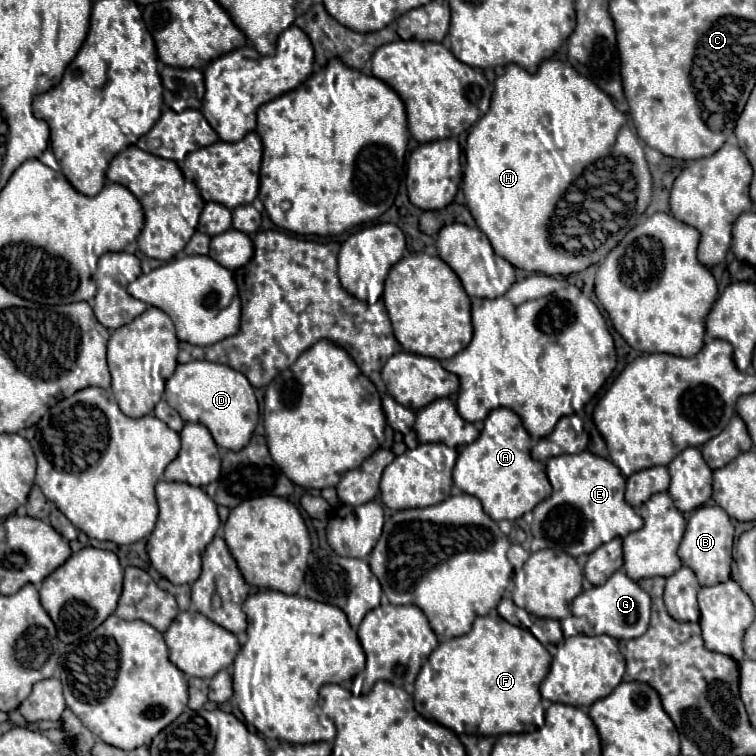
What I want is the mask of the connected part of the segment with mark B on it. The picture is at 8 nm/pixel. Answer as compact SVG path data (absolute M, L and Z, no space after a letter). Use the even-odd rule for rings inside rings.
M701 506L697 508L685 528L679 558L687 568L691 568L701 586L715 586L723 580L729 580L731 574L731 550L733 550L733 522L719 506Z

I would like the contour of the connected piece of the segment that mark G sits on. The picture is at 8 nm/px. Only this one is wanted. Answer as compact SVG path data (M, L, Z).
M617 570L603 586L583 590L571 604L571 614L587 620L587 624L583 626L583 634L587 636L607 634L617 640L629 640L645 634L649 626L649 612L651 612L649 594L623 570Z

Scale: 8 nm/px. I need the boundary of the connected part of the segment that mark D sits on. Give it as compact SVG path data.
M187 362L177 364L177 370L165 384L165 396L169 406L173 406L185 422L197 422L209 428L215 444L225 450L245 448L259 420L257 398L249 380L229 366L215 362Z

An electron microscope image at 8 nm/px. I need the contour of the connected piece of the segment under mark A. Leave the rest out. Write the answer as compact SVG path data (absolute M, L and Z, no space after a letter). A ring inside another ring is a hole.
M495 408L485 418L481 436L473 444L463 446L463 450L459 452L455 468L453 468L453 482L463 492L479 498L479 502L483 504L483 510L495 522L499 522L499 520L513 522L513 520L521 518L525 512L531 512L541 500L545 500L551 494L551 484L547 480L545 466L541 462L529 458L529 448L531 448L531 438L527 434L527 430L523 428L519 416L515 416L515 412L511 412L509 408Z

